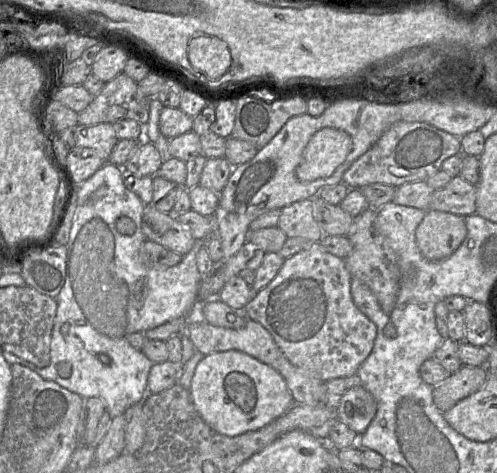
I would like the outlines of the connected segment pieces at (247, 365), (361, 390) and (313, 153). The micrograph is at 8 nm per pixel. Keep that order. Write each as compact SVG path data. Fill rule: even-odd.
M236 350L204 356L196 366L189 392L206 424L230 437L256 431L294 405L285 380L274 368Z
M358 382L337 400L337 419L361 435L377 411L373 396Z
M323 128L306 145L296 169L299 181L310 182L331 176L353 147L351 136L340 129Z

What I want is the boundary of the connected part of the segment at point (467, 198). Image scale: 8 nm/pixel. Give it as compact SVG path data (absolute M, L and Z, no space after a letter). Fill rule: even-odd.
M455 176L445 187L434 191L430 209L466 217L476 213L476 198L477 187Z

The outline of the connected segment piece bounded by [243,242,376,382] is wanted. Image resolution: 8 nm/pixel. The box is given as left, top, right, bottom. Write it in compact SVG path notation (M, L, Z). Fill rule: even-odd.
M319 242L309 243L305 249L284 260L275 278L250 299L243 308L243 313L247 319L258 322L271 334L277 346L291 364L307 371L314 378L324 382L335 378L355 378L360 365L372 351L376 338L376 326L355 306L350 292L351 281L352 276L344 259L329 253Z

